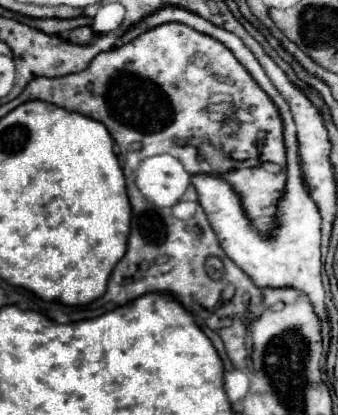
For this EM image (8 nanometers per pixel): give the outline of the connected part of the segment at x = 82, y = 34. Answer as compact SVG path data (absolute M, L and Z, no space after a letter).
M76 27L70 31L68 41L76 43L76 45L86 45L86 43L90 43L92 37L94 37L94 31L90 27Z

